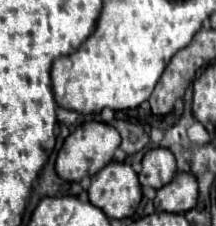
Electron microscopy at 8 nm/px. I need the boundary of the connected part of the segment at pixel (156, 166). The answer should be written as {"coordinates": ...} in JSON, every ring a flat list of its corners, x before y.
{"coordinates":[[156,147,156,149,150,149,144,155,142,171,140,171,138,177,140,177,142,187,160,189,162,185,172,181,174,173,176,173,174,155,168,149,164,149,164,147]]}

